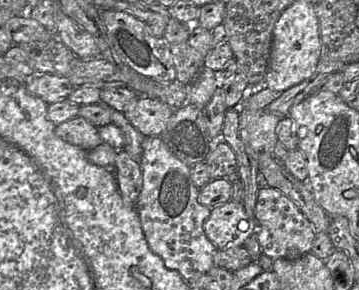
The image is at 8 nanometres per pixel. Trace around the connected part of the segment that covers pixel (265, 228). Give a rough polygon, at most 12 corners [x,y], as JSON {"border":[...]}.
{"border":[[259,188],[257,240],[269,258],[311,252],[317,233],[279,190]]}

